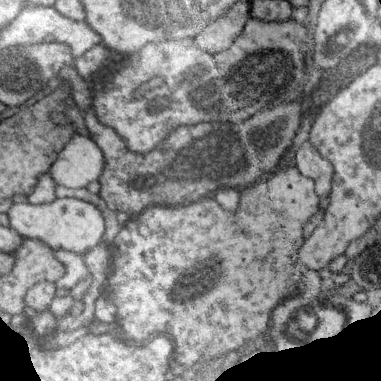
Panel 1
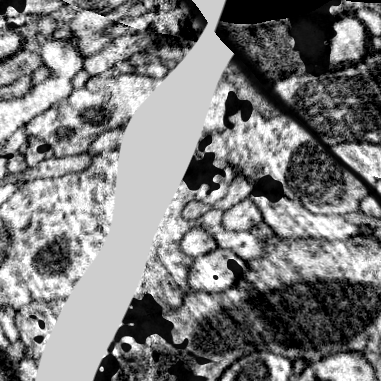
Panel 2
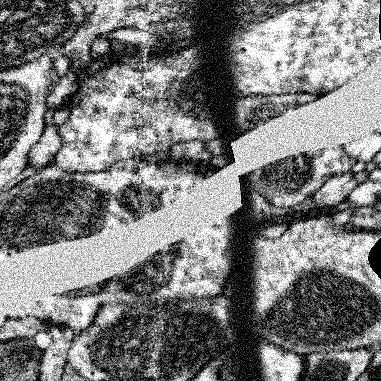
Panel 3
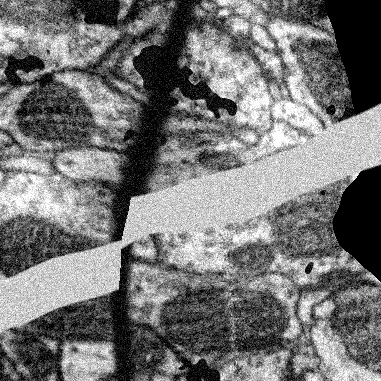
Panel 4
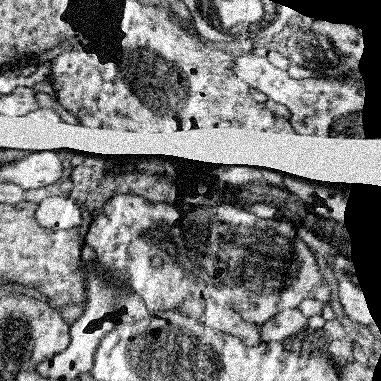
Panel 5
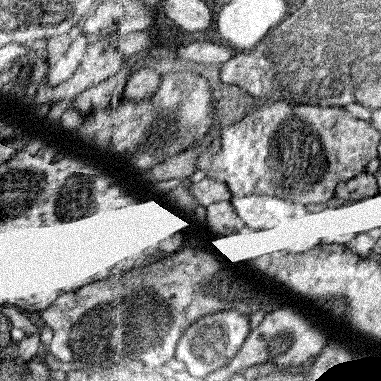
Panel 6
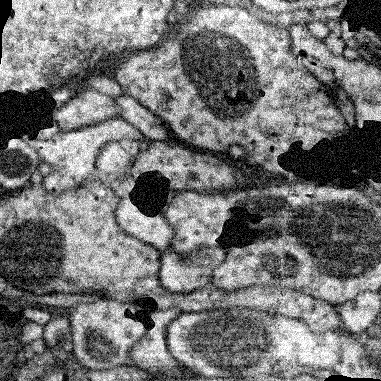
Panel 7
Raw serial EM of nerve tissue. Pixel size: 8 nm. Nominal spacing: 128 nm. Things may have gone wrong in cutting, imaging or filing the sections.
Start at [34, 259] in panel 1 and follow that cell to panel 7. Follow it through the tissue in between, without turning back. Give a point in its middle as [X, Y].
[90, 107]

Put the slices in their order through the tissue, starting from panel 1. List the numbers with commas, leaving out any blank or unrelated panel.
1, 5, 7, 3, 4, 6, 2

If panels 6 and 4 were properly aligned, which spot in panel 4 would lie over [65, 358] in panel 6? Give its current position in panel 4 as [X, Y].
[284, 343]

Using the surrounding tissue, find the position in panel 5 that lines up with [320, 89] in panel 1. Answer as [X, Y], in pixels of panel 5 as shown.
[305, 225]

